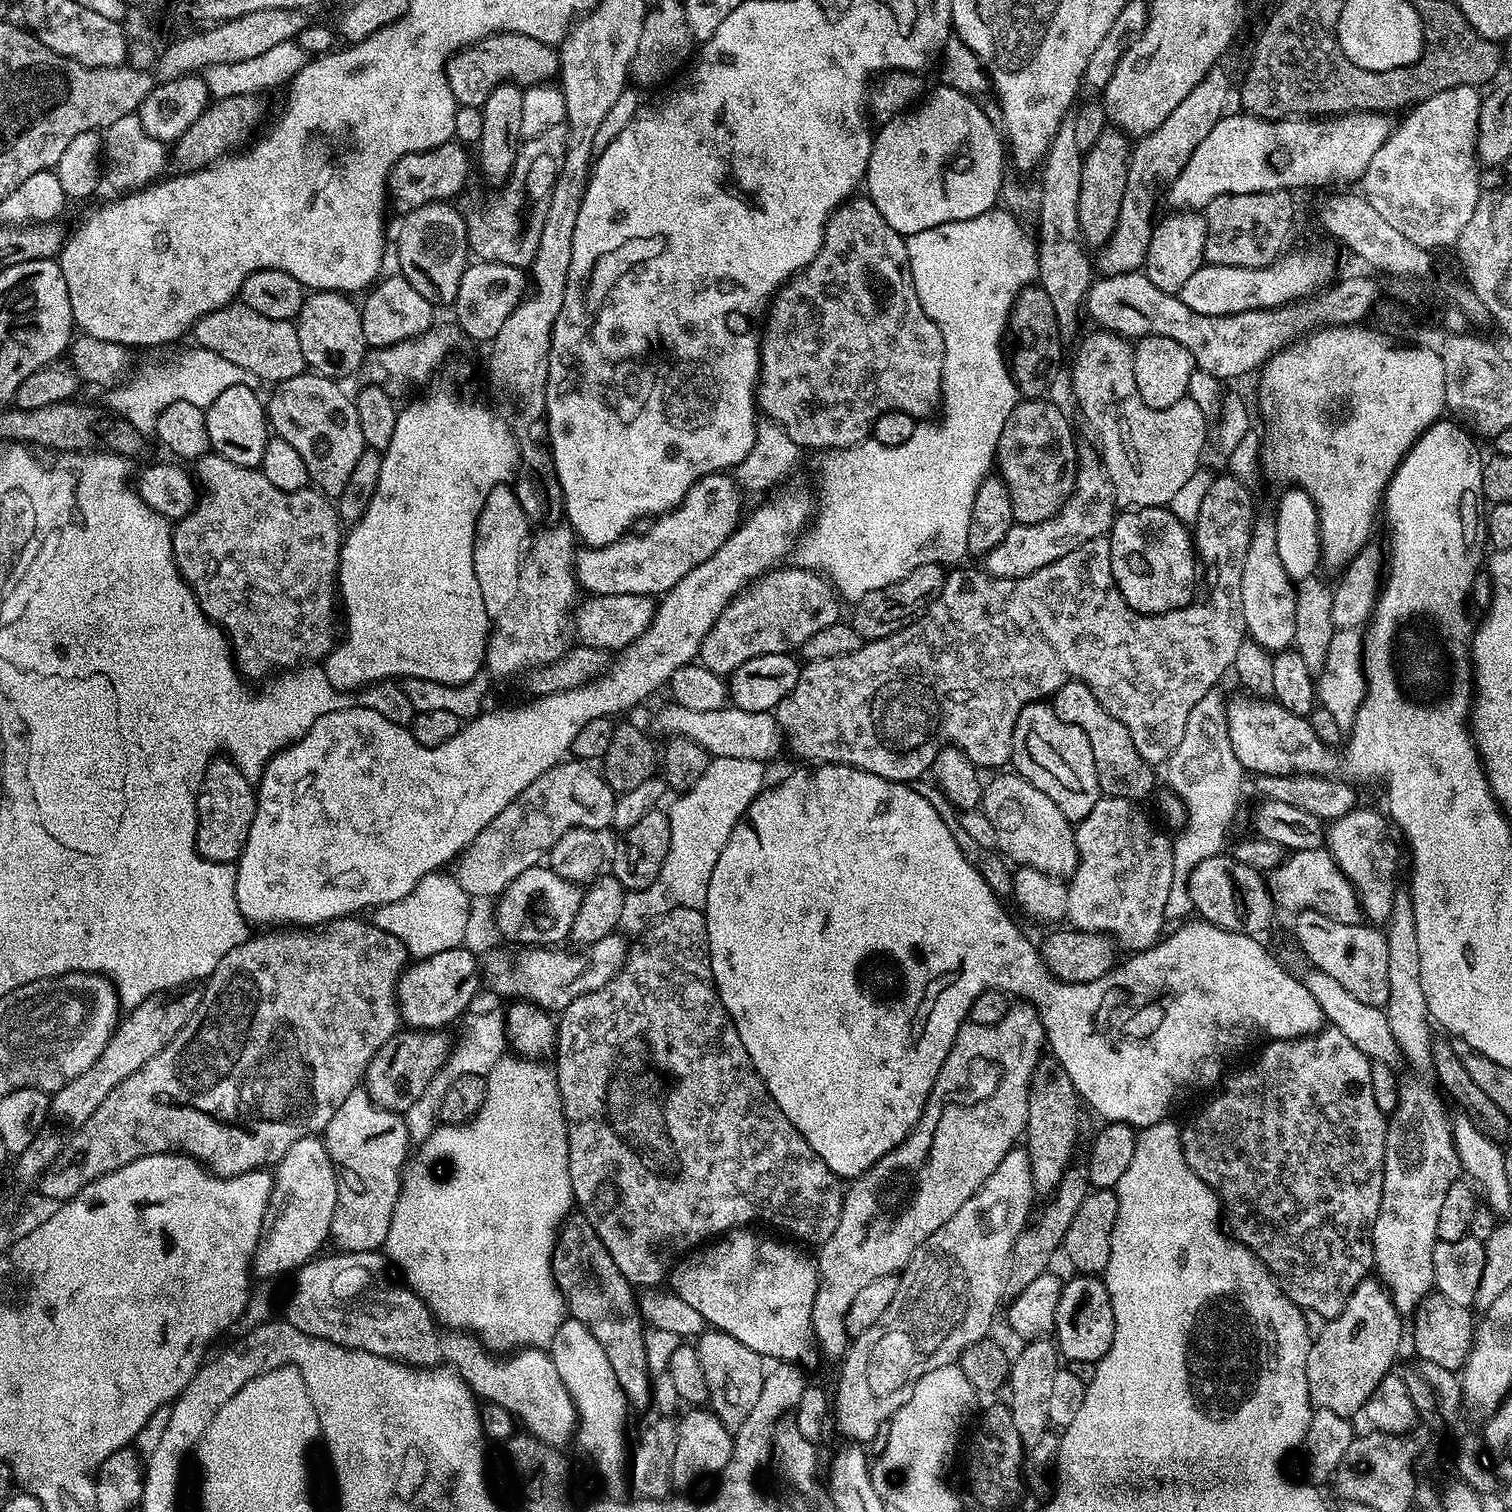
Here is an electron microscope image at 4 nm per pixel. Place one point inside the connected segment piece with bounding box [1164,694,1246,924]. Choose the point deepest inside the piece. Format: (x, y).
(1204, 773)

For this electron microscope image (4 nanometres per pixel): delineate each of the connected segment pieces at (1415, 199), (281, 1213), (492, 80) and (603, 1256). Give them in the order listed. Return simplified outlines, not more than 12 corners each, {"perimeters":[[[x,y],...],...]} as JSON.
{"perimeters":[[[1442,90],[1378,146],[1362,195],[1424,249],[1482,195],[1481,93]],[[319,1135],[275,1165],[252,1257],[295,1273],[331,1237],[337,1170]],[[495,32],[444,67],[457,105],[551,81],[553,45]],[[569,1215],[552,1273],[633,1409],[652,1403],[638,1296],[594,1226]]]}

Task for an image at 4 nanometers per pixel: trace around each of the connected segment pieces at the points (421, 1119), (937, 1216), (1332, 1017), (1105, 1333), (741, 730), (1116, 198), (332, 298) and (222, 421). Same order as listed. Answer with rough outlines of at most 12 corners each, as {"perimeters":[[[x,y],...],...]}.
{"perimeters":[[[505,1013],[467,1017],[464,1037],[403,1113],[408,1138],[438,1127],[446,1090],[505,1059]],[[1040,1016],[960,1027],[819,1245],[823,1351],[1025,1135]],[[1308,970],[1325,1021],[1369,1060],[1401,1063],[1388,1013]],[[1099,1275],[1063,1281],[1054,1340],[1065,1361],[1101,1360],[1114,1310]],[[735,706],[656,716],[665,737],[685,736],[709,757],[769,762],[786,737],[772,712]],[[1106,130],[1082,160],[1081,238],[1099,250],[1118,226],[1130,140]],[[342,292],[305,295],[294,321],[307,367],[357,375],[360,308]],[[251,383],[207,405],[213,453],[259,468],[270,425]]]}

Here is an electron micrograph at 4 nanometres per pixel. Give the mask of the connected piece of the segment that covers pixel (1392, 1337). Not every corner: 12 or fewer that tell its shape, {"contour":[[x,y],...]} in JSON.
{"contour":[[1366,1278],[1308,1346],[1313,1405],[1349,1418],[1393,1371],[1402,1313]]}

